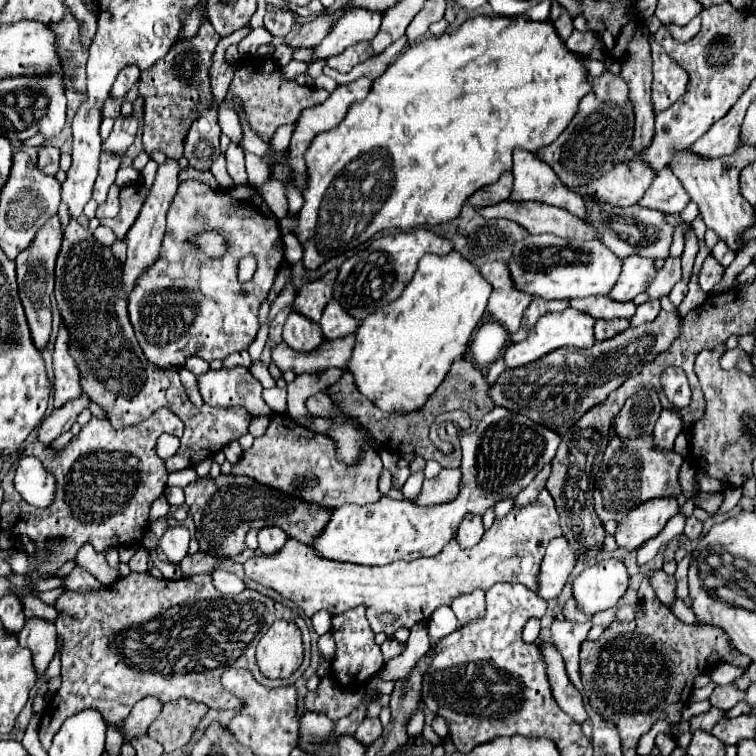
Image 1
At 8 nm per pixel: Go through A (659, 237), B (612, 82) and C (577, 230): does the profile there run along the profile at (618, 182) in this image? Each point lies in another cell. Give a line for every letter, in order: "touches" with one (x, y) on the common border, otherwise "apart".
A: touches (609, 202)
B: touches (599, 175)
C: apart

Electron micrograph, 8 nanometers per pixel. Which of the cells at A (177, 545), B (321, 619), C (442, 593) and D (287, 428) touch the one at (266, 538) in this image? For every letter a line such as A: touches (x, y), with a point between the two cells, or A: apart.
A: apart
B: apart
C: touches (273, 552)
D: apart

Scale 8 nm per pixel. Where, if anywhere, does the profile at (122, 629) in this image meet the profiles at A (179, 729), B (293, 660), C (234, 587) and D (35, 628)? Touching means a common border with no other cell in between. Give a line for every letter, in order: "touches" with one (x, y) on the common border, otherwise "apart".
A: touches (188, 698)
B: touches (260, 669)
C: touches (220, 591)
D: touches (55, 630)

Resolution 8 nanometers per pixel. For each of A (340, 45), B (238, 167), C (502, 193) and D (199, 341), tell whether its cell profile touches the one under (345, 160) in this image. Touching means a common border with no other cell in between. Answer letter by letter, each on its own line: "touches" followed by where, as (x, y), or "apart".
A: apart
B: apart
C: touches (488, 184)
D: touches (279, 227)

